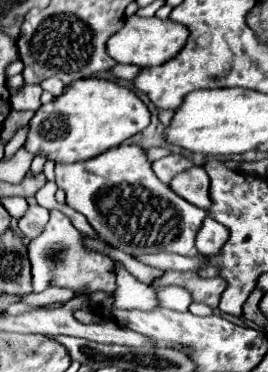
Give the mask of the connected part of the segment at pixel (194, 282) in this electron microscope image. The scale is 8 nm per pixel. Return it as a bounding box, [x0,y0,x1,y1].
[152,270,226,308]

